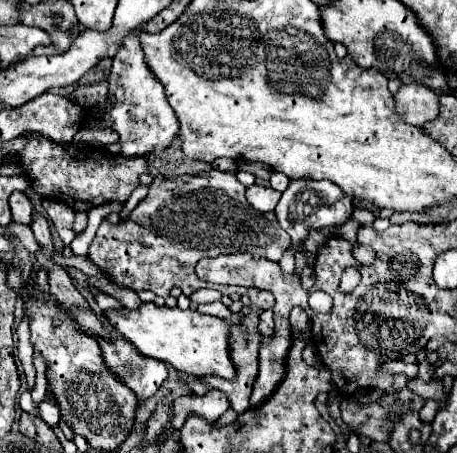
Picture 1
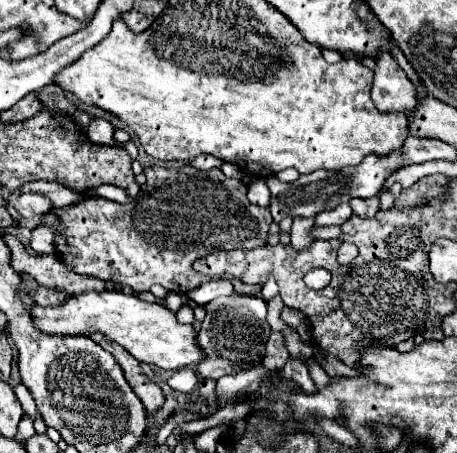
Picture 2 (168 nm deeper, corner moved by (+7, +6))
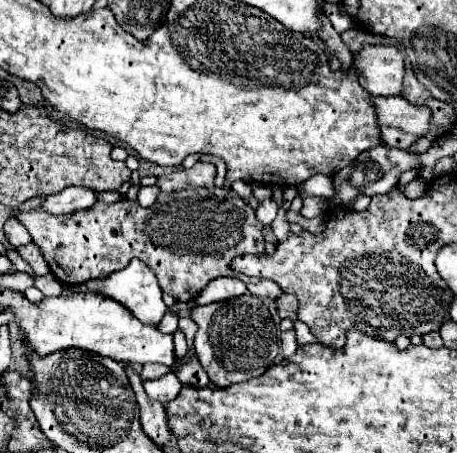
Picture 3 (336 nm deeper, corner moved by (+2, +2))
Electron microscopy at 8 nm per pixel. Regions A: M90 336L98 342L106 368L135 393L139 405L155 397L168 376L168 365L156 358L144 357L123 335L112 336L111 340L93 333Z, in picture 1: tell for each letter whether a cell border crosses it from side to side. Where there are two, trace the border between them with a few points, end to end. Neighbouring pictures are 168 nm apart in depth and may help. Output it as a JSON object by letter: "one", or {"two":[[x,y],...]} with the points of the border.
{"A":"one"}

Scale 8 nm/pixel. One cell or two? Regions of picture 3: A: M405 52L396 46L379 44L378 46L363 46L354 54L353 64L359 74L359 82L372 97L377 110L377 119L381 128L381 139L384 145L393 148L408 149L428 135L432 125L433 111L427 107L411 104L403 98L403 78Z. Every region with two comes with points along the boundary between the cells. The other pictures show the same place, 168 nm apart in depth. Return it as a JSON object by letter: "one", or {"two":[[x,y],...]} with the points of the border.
{"A":{"two":[[400,95],[386,96],[372,97]]}}

